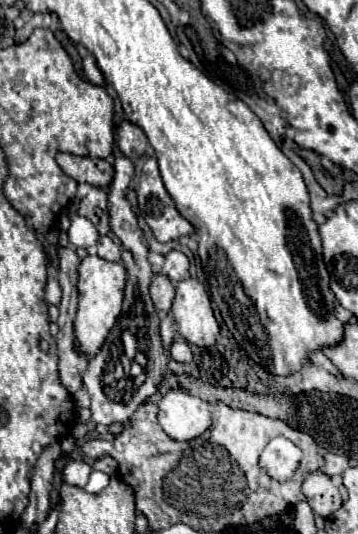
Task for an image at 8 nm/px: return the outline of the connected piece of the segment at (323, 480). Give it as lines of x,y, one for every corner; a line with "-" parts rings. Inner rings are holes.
324,472
308,474
302,484
302,492
306,496
306,502
312,506
314,514
322,518
328,518
342,506
338,488
332,484
330,476
326,476

